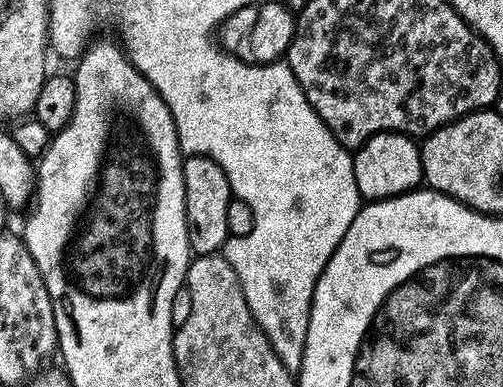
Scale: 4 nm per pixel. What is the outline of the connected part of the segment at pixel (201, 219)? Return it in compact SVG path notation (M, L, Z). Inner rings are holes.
M190 155L183 162L183 189L190 252L194 256L218 254L230 237L227 229L227 205L235 198L227 181L227 173L214 159Z

